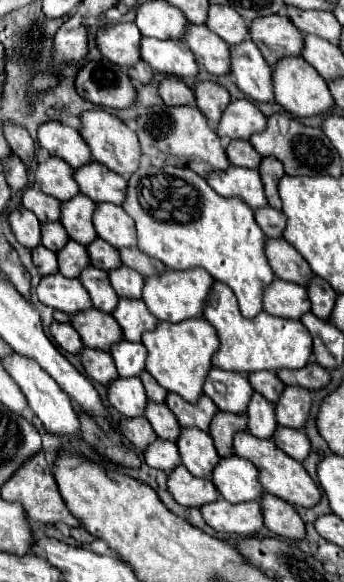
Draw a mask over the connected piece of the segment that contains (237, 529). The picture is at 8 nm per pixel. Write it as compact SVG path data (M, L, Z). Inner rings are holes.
M218 499L214 503L204 505L200 511L202 511L206 523L212 529L216 529L218 533L252 537L266 527L262 507L258 501L232 505L226 499Z

